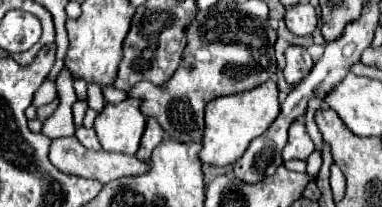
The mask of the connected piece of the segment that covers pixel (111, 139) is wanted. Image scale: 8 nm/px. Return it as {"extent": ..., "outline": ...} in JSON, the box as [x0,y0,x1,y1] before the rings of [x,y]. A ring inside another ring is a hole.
{"extent":[94,98,146,154],"outline":[[[126,98],[118,104],[106,104],[94,120],[94,130],[104,150],[136,154],[146,126],[146,116],[140,112],[140,100]]]}

